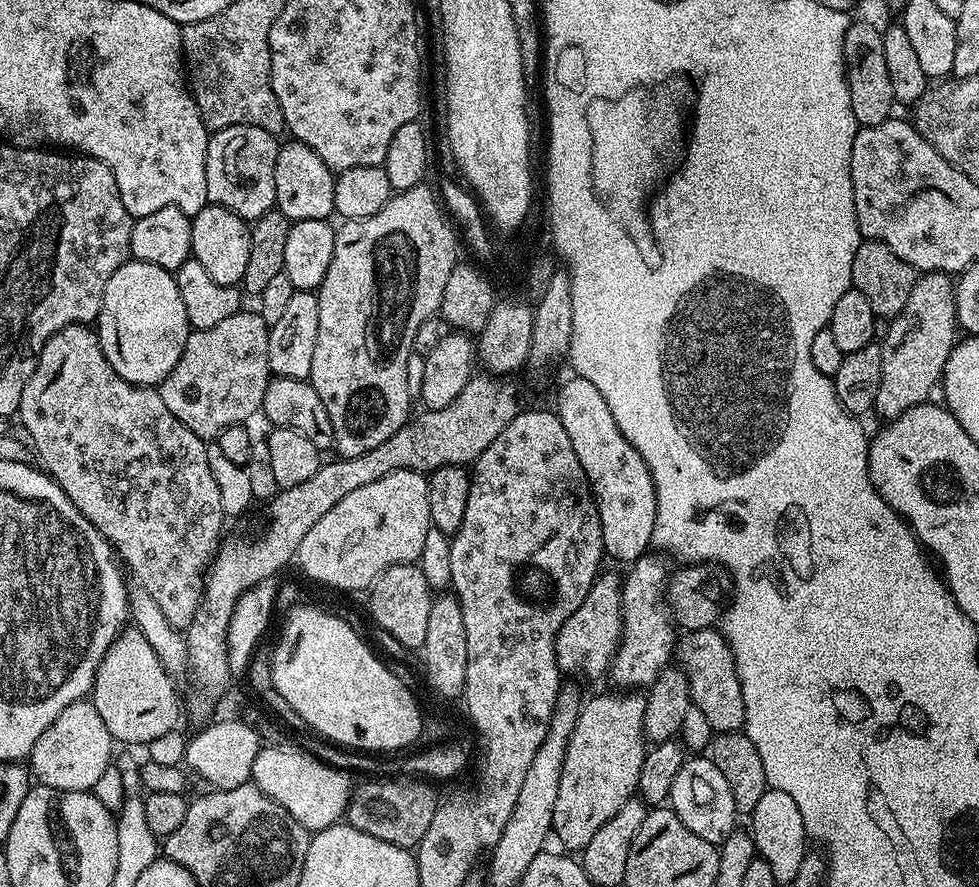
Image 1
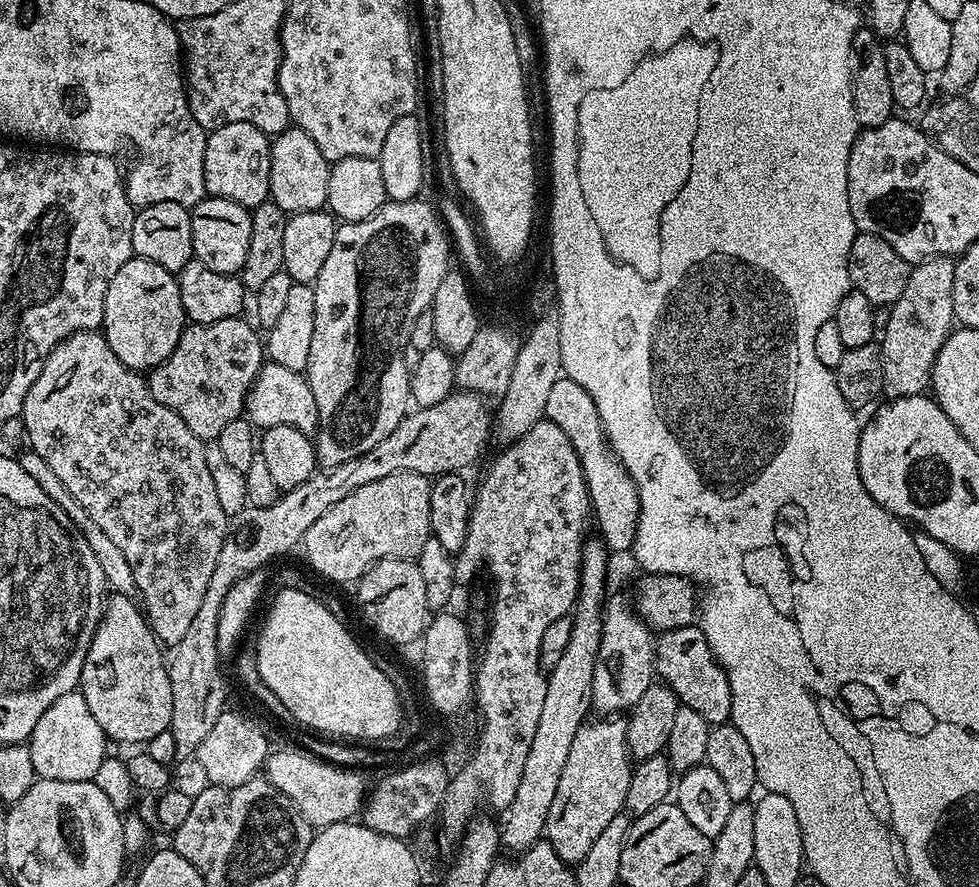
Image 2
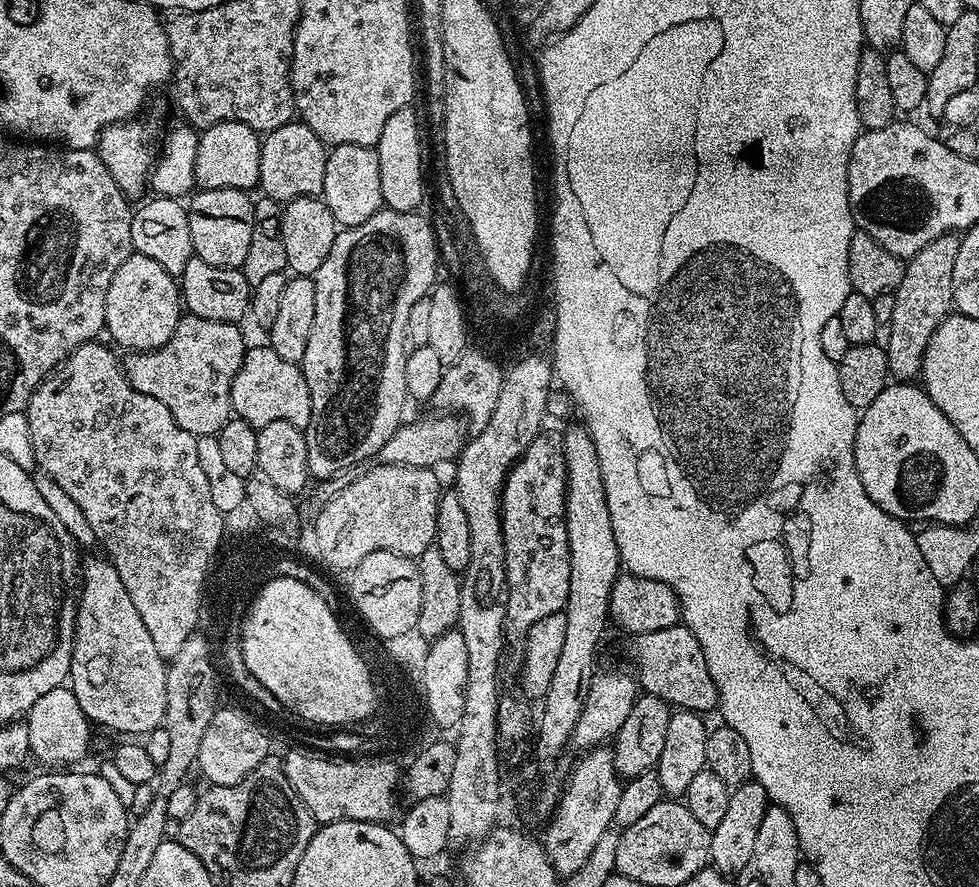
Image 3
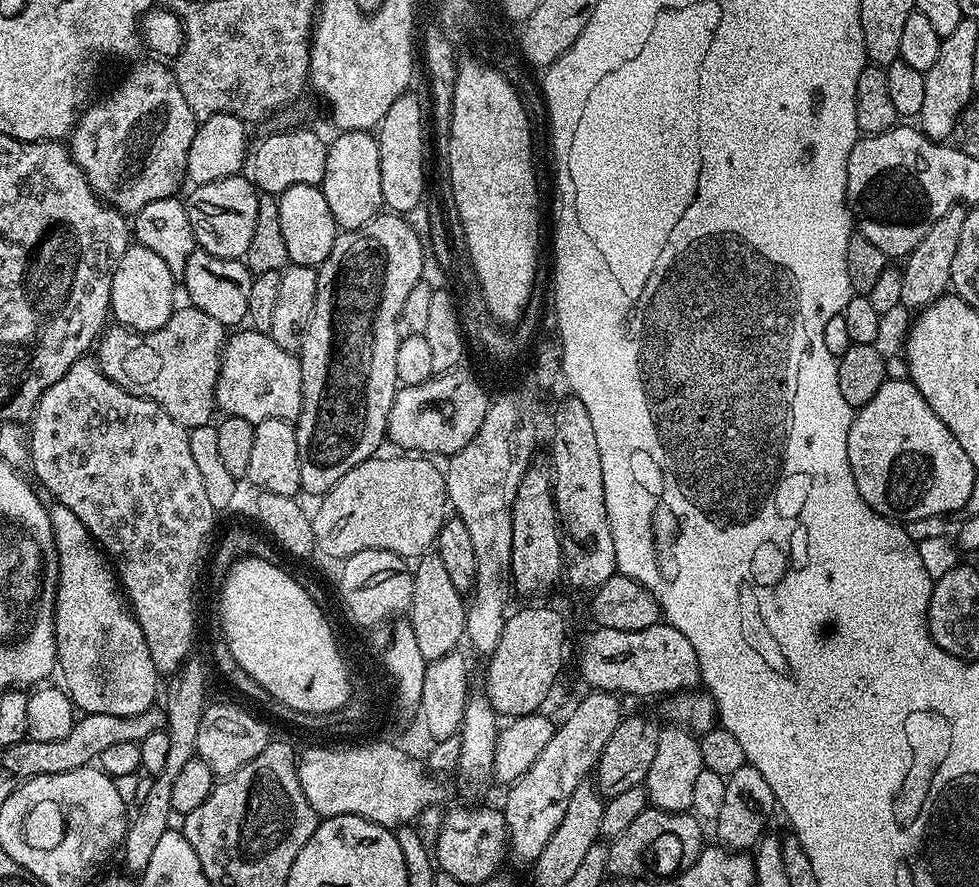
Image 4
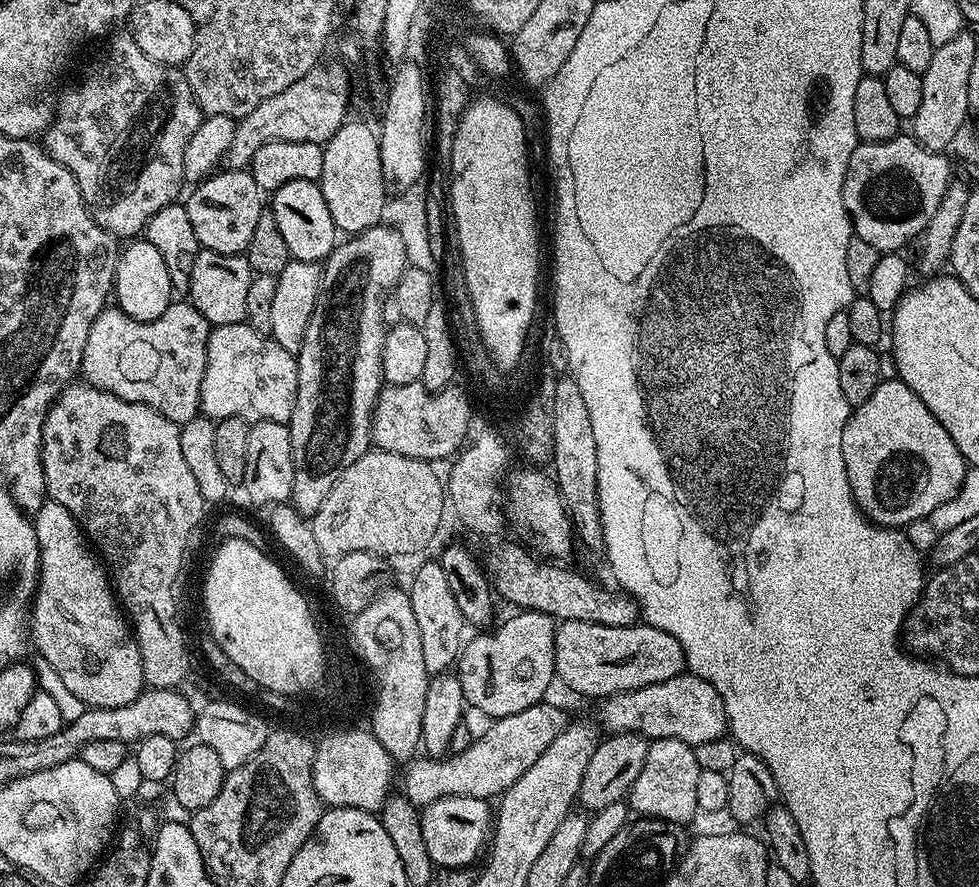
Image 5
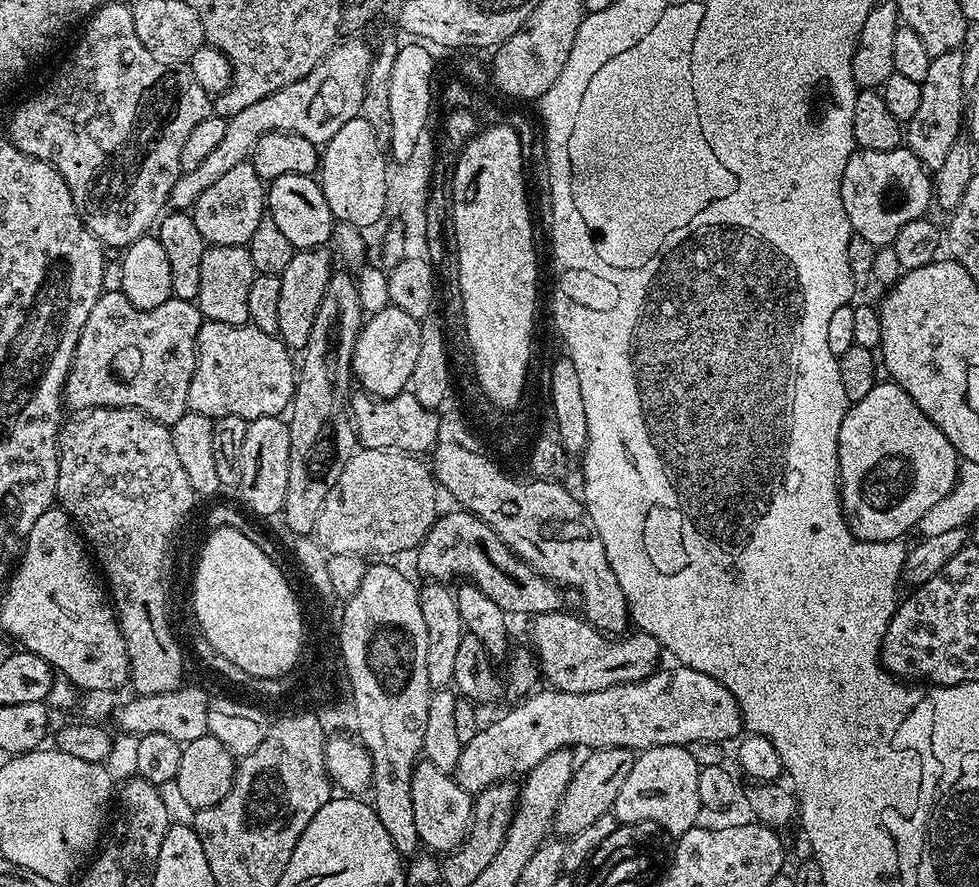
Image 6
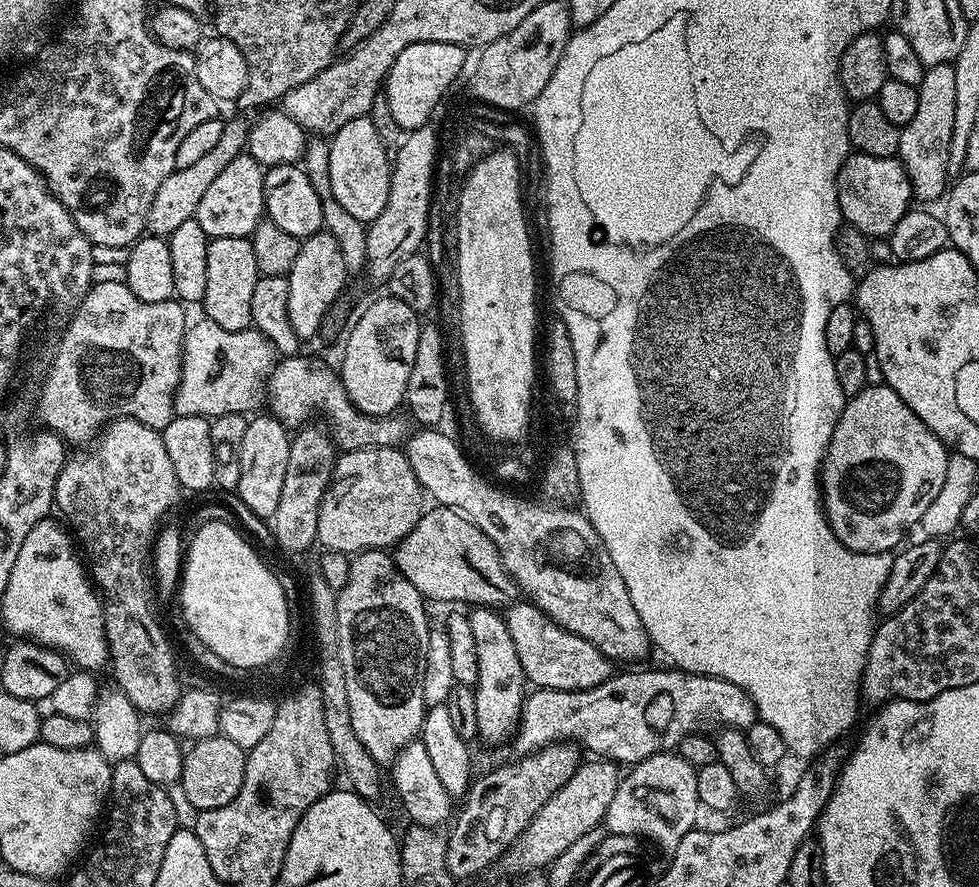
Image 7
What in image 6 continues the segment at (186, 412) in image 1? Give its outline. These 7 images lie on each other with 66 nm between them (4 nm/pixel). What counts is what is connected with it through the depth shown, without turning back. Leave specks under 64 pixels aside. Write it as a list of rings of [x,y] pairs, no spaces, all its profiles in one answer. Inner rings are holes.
[[[119,290],[105,291],[90,310],[86,326],[74,350],[62,400],[72,410],[94,408],[137,408],[159,424],[171,426],[189,411],[188,391],[196,373],[196,339],[202,323],[200,309],[191,300],[170,299],[154,310],[135,308]]]

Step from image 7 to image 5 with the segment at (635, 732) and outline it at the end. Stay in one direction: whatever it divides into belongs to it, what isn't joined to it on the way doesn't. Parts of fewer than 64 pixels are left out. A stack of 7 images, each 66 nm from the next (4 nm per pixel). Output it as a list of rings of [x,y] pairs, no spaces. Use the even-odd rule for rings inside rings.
[[[681,674],[674,678],[666,678],[666,682],[658,682],[654,686],[639,688],[633,692],[619,692],[616,696],[607,697],[600,708],[599,727],[605,728],[605,733],[615,734],[617,732],[637,732],[639,736],[649,741],[661,740],[662,738],[678,738],[690,745],[698,745],[702,742],[714,742],[725,739],[729,731],[728,714],[718,690],[710,686],[702,678],[691,674]],[[541,702],[518,714],[492,720],[489,728],[481,736],[479,733],[472,745],[461,753],[447,758],[413,759],[405,767],[409,768],[404,772],[403,795],[417,806],[432,804],[443,796],[465,796],[479,800],[499,797],[514,782],[518,782],[518,778],[522,778],[522,774],[526,774],[534,762],[538,762],[541,754],[566,727],[563,710],[548,703]]]

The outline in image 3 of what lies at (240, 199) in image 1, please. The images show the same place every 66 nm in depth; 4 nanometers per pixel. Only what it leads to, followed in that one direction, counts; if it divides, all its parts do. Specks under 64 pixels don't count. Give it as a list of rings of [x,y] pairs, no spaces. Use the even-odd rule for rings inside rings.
[[[223,120],[199,133],[198,154],[196,155],[197,189],[222,190],[242,188],[252,190],[260,182],[261,133],[237,120]]]

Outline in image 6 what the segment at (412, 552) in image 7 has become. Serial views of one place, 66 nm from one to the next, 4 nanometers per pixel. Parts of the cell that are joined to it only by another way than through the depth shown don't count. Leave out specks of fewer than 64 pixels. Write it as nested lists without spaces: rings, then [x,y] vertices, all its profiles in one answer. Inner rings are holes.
[[[455,510],[441,515],[426,538],[415,549],[416,568],[432,582],[464,581],[476,585],[506,614],[517,612],[523,618],[541,616],[544,612],[561,611],[561,589],[539,576],[527,563],[513,555],[502,538],[486,522],[468,511]],[[459,576],[461,576],[459,578]]]

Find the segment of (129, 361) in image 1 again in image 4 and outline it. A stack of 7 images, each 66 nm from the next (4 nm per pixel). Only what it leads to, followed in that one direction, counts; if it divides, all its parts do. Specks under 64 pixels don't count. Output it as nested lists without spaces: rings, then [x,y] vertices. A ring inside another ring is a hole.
[[[133,243],[122,254],[118,266],[112,275],[112,289],[110,290],[110,309],[117,325],[131,328],[134,332],[153,332],[170,319],[178,307],[176,301],[178,292],[177,277],[170,274],[166,262],[154,254],[154,250],[146,250],[146,246]]]

